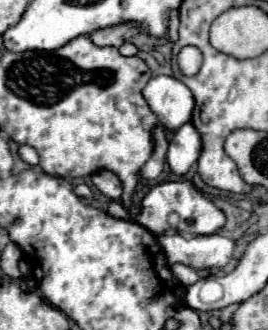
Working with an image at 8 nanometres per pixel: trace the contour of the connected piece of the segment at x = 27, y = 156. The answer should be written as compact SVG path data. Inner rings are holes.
M20 145L18 147L18 155L20 155L20 159L24 161L24 163L28 163L28 165L38 165L38 153L36 153L36 149L32 149L32 147L28 147L28 145Z

